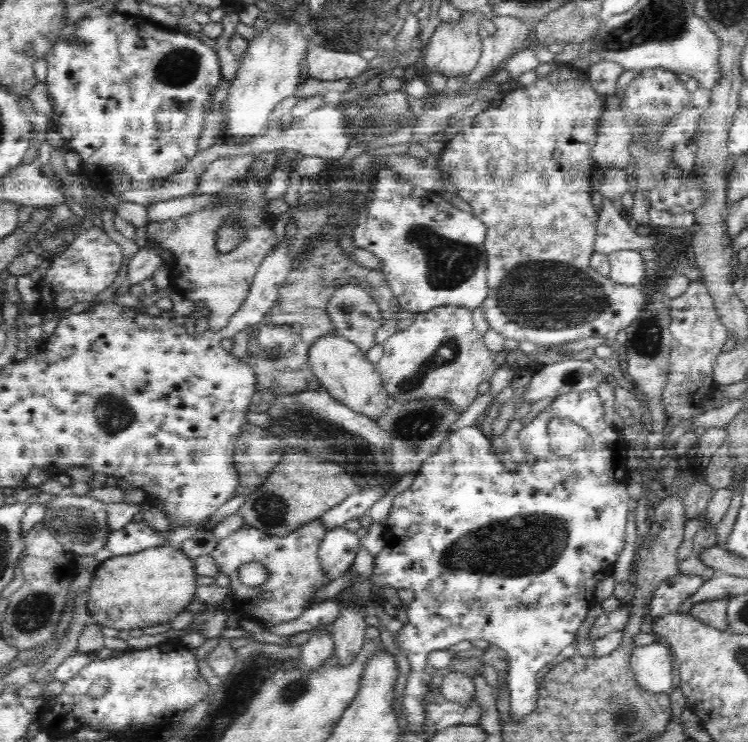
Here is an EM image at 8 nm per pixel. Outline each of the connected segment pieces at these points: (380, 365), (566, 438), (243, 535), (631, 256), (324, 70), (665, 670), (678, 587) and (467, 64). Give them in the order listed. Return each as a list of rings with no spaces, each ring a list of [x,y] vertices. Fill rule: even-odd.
[[[444,305],[426,312],[421,311],[406,330],[397,330],[381,344],[383,355],[374,367],[391,400],[418,401],[420,398],[441,398],[442,401],[449,402],[460,414],[469,409],[478,398],[478,386],[489,380],[503,365],[500,355],[494,355],[484,345],[483,336],[478,334],[472,323],[472,311],[463,306]]]
[[[555,419],[549,426],[550,447],[554,455],[571,455],[582,450],[590,436],[578,424],[566,419]]]
[[[314,518],[305,525],[286,535],[269,535],[258,527],[242,526],[226,538],[217,542],[212,551],[212,559],[220,570],[224,583],[233,590],[230,602],[231,612],[262,624],[277,626],[282,622],[293,622],[311,605],[312,598],[329,582],[326,571],[321,566],[318,548],[326,534],[322,518]],[[246,562],[260,562],[268,570],[269,577],[260,586],[246,586],[240,582],[238,568]]]
[[[619,250],[608,255],[612,264],[610,278],[622,284],[638,284],[643,277],[643,258],[637,250]]]
[[[315,44],[306,54],[305,75],[319,81],[357,79],[362,72],[368,71],[368,62],[377,54],[378,50],[371,47],[360,52],[346,52]]]
[[[663,640],[636,646],[629,662],[631,676],[640,689],[647,692],[670,692],[674,686],[670,647]]]
[[[678,574],[664,580],[656,590],[648,606],[649,614],[654,620],[674,611],[678,603],[690,598],[706,581],[698,576]]]
[[[464,12],[462,18],[454,24],[440,24],[430,37],[429,44],[423,49],[424,69],[429,73],[431,71],[442,73],[445,77],[468,76],[469,72],[476,68],[479,61],[482,44],[478,36],[478,24],[474,20],[483,18],[479,12]]]

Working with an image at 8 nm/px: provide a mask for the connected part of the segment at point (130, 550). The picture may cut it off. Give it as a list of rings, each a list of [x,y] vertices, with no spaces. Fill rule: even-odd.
[[[132,519],[121,529],[108,534],[108,540],[102,550],[98,550],[94,556],[99,562],[112,558],[113,556],[124,556],[124,554],[135,554],[138,551],[150,547],[162,546],[164,539],[160,532],[148,525],[144,520],[134,521]]]

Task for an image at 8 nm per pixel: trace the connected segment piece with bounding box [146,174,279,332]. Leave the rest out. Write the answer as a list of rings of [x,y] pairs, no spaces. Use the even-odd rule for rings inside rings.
[[[246,174],[239,181],[230,182],[230,186],[214,192],[214,197],[219,198],[221,203],[213,209],[194,210],[178,218],[166,219],[166,222],[150,222],[146,231],[148,241],[155,241],[173,254],[173,263],[169,266],[170,286],[180,296],[194,301],[198,306],[206,305],[210,310],[206,317],[209,330],[218,332],[230,322],[232,315],[246,300],[259,264],[276,246],[279,236],[268,226],[268,202],[264,198],[264,188],[254,175]],[[222,196],[232,196],[236,202],[224,204],[228,198]],[[228,220],[235,220],[244,229],[246,238],[234,250],[221,253],[216,251],[215,242],[221,227]]]

